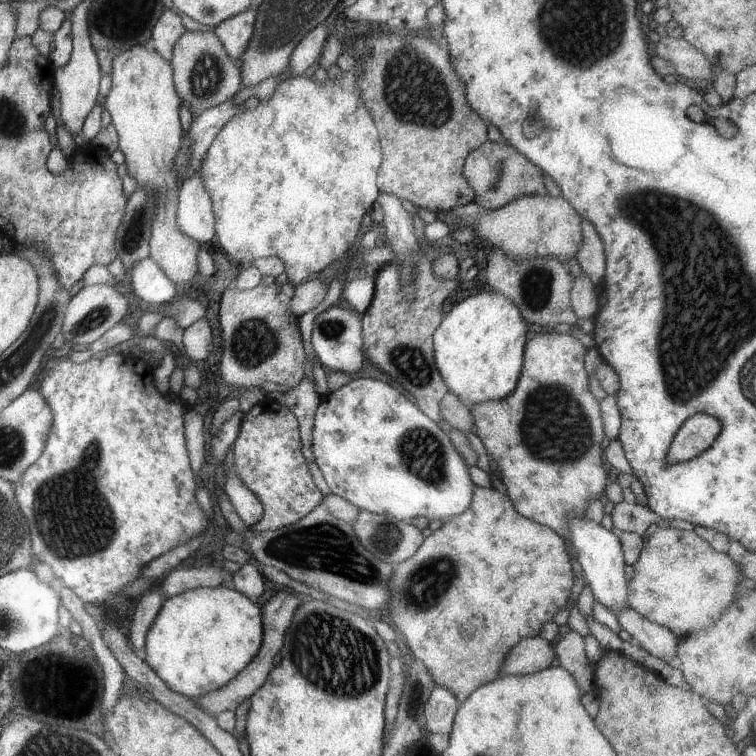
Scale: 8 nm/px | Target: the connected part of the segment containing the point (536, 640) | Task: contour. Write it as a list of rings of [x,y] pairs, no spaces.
[[[538,637],[523,638],[507,654],[500,675],[529,675],[556,661],[554,642]]]

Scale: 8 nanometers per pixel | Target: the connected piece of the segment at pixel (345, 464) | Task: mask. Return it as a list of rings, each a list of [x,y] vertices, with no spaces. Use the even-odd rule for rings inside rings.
[[[354,378],[351,382],[348,382],[345,386],[342,386],[337,391],[323,398],[320,406],[316,409],[315,419],[313,422],[312,431],[312,450],[314,453],[314,460],[318,465],[318,468],[322,471],[322,474],[332,490],[334,495],[341,496],[344,500],[351,502],[352,505],[357,506],[359,509],[367,510],[371,513],[379,515],[388,515],[402,519],[403,521],[410,522],[411,519],[422,516],[429,521],[434,519],[447,520],[465,511],[472,502],[474,489],[476,485],[472,483],[469,466],[456,451],[456,448],[450,441],[448,433],[437,422],[430,420],[420,409],[416,403],[412,403],[409,400],[409,396],[400,390],[398,386],[385,383],[383,381],[373,378]]]

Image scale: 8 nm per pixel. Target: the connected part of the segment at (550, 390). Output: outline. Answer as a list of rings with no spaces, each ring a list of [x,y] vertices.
[[[537,333],[526,343],[523,369],[516,388],[500,400],[487,400],[469,405],[476,434],[489,456],[498,464],[499,478],[506,485],[514,508],[523,516],[550,527],[565,540],[570,556],[576,557],[570,542],[569,519],[585,516],[590,500],[605,492],[607,470],[602,461],[601,443],[606,436],[599,401],[589,389],[589,374],[585,369],[588,346],[574,335]]]

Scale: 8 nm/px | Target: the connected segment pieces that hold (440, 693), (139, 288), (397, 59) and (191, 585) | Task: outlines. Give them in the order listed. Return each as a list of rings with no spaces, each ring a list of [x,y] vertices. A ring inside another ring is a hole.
[[[435,685],[424,706],[425,733],[450,734],[459,705],[451,690]]]
[[[150,256],[138,261],[130,272],[134,294],[139,296],[145,307],[157,307],[176,299],[176,286]]]
[[[365,30],[364,38],[369,55],[361,64],[360,93],[379,130],[383,150],[378,188],[382,193],[394,195],[401,201],[410,200],[436,214],[471,203],[475,192],[464,176],[463,166],[468,153],[488,141],[488,124],[468,104],[465,84],[456,74],[446,46],[431,35],[412,36],[399,31],[381,34]]]
[[[204,566],[202,568],[174,569],[165,577],[161,591],[166,598],[170,598],[190,589],[221,585],[228,578],[232,579],[232,574],[224,571],[223,566],[221,568]]]

